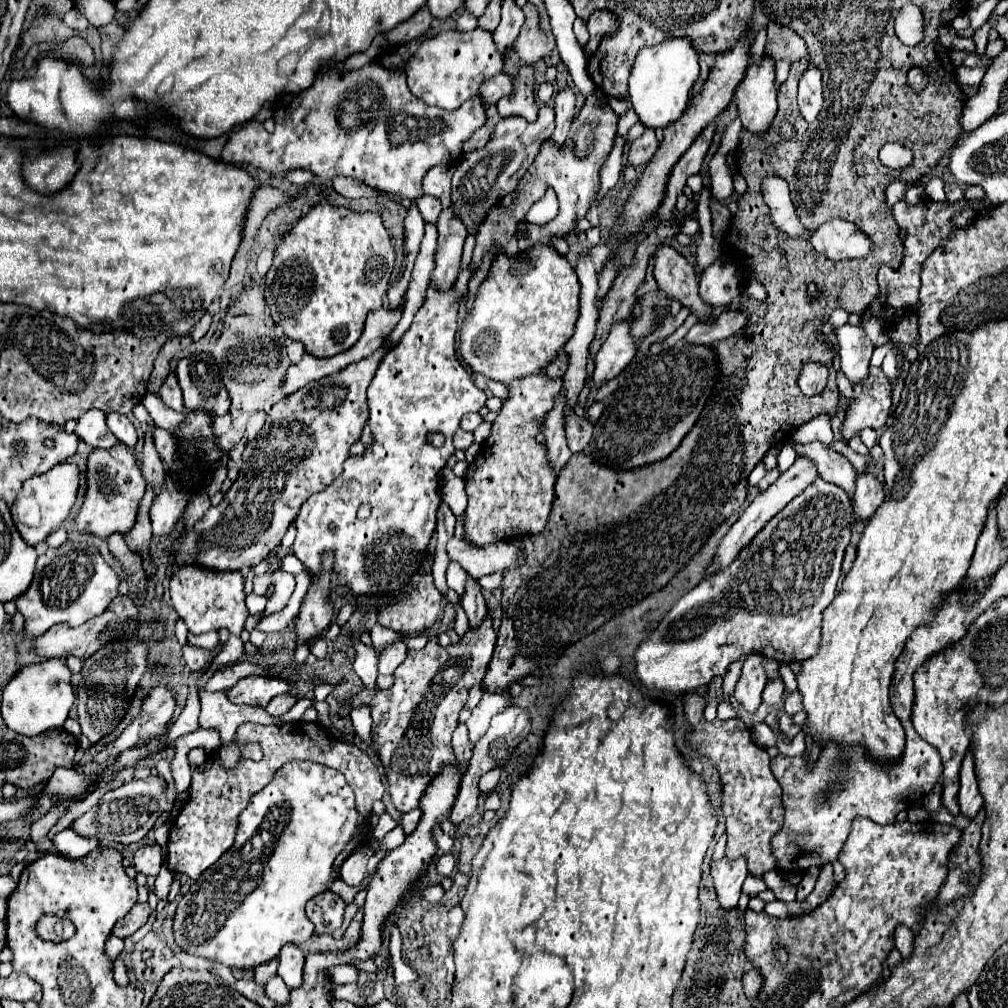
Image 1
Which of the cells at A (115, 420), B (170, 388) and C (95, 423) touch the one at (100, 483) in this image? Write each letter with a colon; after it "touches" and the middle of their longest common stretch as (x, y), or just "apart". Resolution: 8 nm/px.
A: touches (126, 444)
B: apart
C: touches (106, 448)

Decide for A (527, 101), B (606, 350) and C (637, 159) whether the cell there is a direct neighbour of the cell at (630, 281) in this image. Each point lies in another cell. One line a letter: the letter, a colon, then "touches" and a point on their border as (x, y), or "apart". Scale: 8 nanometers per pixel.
A: apart
B: touches (608, 335)
C: apart

